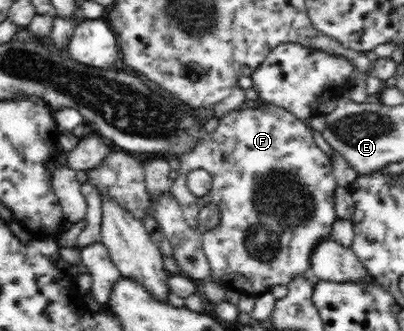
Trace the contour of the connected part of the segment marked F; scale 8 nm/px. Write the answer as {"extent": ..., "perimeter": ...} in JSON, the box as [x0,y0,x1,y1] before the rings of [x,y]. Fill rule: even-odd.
{"extent":[170,104,338,296],"perimeter":[[[273,104],[259,109],[229,111],[218,123],[213,133],[198,141],[190,152],[177,157],[180,167],[170,189],[190,227],[198,226],[199,212],[207,204],[215,204],[221,211],[219,225],[202,234],[203,250],[211,267],[210,279],[226,288],[255,296],[277,285],[289,286],[296,276],[312,279],[309,274],[312,250],[317,243],[330,237],[332,225],[338,220],[333,199],[337,181],[330,159],[315,144],[306,121]],[[199,168],[206,169],[213,177],[212,188],[202,197],[195,196],[187,188],[187,174]]]}

